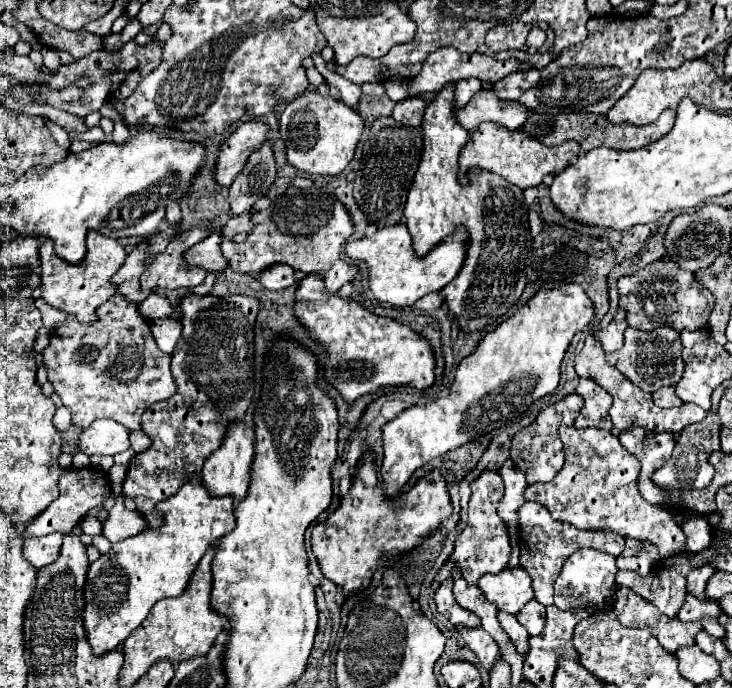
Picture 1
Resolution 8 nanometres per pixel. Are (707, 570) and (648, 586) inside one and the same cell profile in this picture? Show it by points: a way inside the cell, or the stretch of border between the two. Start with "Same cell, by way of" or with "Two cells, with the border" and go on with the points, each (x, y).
Two cells, with the border (687, 593), (686, 576), (692, 570), (695, 570), (697, 568)

